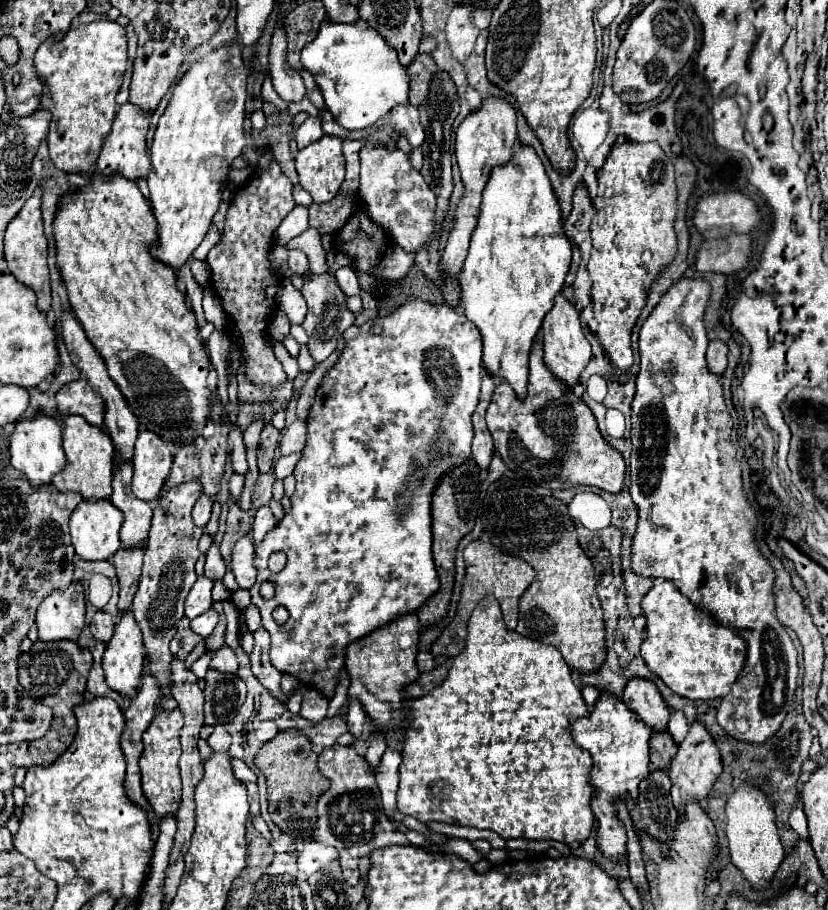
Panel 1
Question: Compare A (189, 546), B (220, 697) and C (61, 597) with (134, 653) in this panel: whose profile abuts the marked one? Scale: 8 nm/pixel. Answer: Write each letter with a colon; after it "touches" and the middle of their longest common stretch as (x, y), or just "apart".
A: touches (141, 632)
B: apart
C: apart

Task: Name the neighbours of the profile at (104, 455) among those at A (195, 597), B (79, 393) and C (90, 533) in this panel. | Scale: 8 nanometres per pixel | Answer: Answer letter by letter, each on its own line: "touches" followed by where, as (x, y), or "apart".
A: apart
B: touches (83, 419)
C: touches (96, 500)

